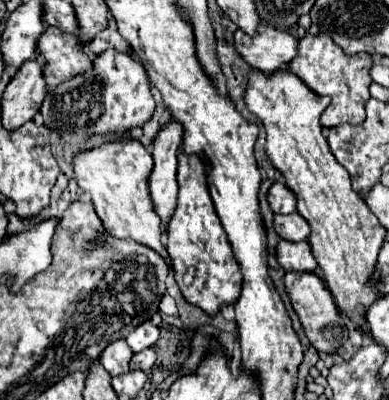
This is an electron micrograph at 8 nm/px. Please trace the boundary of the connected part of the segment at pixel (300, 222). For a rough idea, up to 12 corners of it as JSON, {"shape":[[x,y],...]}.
{"shape":[[297,213],[275,215],[287,241],[307,241],[311,227]]}

